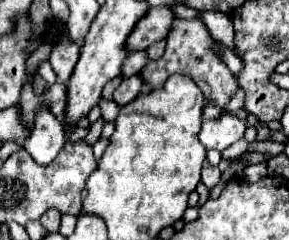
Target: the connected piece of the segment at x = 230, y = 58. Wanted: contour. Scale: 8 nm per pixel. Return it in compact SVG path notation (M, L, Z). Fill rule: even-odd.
M218 42L218 52L224 54L224 62L228 64L228 70L230 70L232 74L238 74L238 72L242 70L242 62L240 62L240 58L238 58L230 48L226 48L226 46L222 46L222 44Z

